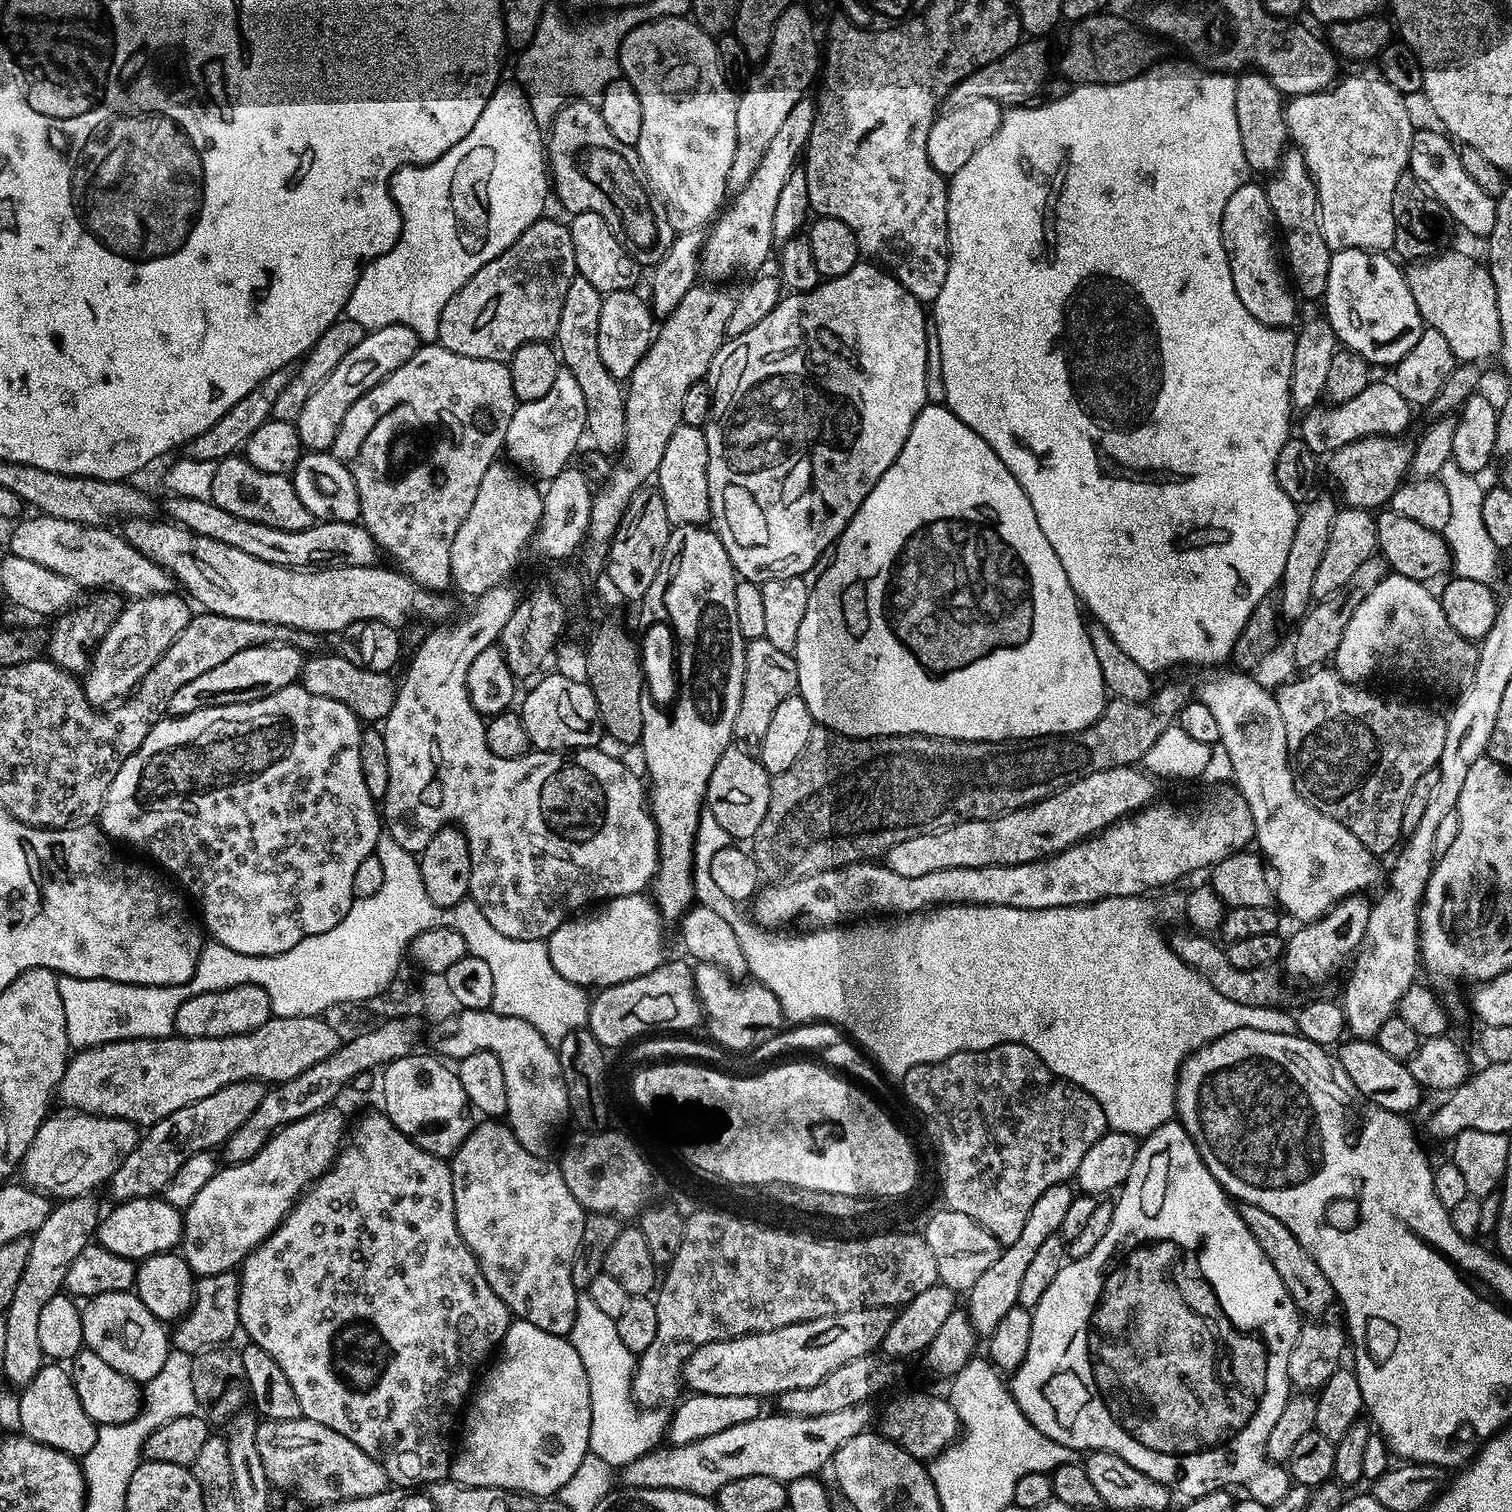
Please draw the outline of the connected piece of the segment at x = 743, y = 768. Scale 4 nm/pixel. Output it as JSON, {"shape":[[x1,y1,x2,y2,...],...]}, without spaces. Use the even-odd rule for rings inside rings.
{"shape":[[730,746,718,758,714,774,710,774,706,808,714,814,722,829,726,830,733,841,751,841,762,818,766,818,766,806,770,806,770,786,772,777,768,775,762,762,749,749,743,746]]}

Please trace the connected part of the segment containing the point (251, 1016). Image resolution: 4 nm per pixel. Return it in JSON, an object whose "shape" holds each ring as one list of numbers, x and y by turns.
{"shape":[[239,984,226,990,203,992,186,998,186,1002,178,1006,175,1031,186,1038,222,1038,258,1030,258,1026,262,1026,272,1017,272,1007,266,990,262,990,262,986,257,984]]}

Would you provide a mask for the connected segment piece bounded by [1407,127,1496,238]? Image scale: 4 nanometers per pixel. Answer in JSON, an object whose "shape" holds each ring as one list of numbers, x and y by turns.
{"shape":[[1424,128,1421,132,1420,129,1413,131,1407,171,1431,192,1435,200,1442,202,1455,223,1457,220,1472,236,1486,238,1490,230,1494,230,1495,199,1486,194,1486,190,1481,190,1470,179,1470,174,1466,174,1457,145,1443,131,1433,128]]}

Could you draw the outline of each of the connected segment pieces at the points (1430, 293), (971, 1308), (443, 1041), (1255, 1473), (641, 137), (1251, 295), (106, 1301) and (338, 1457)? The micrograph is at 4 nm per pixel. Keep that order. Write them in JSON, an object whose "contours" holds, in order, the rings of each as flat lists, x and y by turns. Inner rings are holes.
{"contours":[[[1441,251,1430,260,1421,260,1407,269,1410,294,1414,294,1414,302,1420,311,1420,317,1427,327,1438,330,1454,350,1457,361,1460,362,1485,362,1491,358,1499,357,1500,343,1502,342,1502,326,1498,318,1498,298,1494,290,1494,282,1490,278,1487,267,1480,264,1472,256,1464,252]],[[1068,1184,1050,1186,1050,1190,1046,1190,1046,1194,1038,1198,1038,1202,1034,1202,1034,1210,1030,1210,1030,1218,1026,1218,1026,1226,1022,1226,1022,1234,1001,1251,998,1262,992,1263,982,1273,982,1278,978,1278,978,1282,974,1282,972,1289,966,1293,968,1317,974,1330,981,1337,991,1336,998,1322,1002,1322,1002,1317,1011,1308,1017,1307,1022,1277,1033,1260,1035,1252,1041,1248,1042,1242,1046,1242,1046,1238,1059,1233,1062,1218,1066,1214,1066,1209,1070,1207,1073,1195,1073,1189]],[[460,1008,453,1016,446,1017,433,1030,432,1044,437,1048,435,1051,441,1057,453,1056,453,1061,456,1062,475,1052,493,1052,498,1058,498,1062,502,1062,502,1074,506,1078,506,1102,509,1109,512,1109,506,1117,508,1127,512,1129,522,1147,530,1150,530,1154,542,1157,549,1155,547,1140,551,1138,552,1131,559,1126,560,1119,563,1116,567,1117,570,1112,568,1091,564,1085,564,1071,560,1069,557,1049,548,1044,546,1038,542,1038,542,1034,538,1034,538,1030,534,1030,534,1026,530,1026,530,1022,526,1022,522,1018,503,1016,486,1008,482,1010]],[[1179,1119,1167,1120,1158,1126,1158,1130,1139,1141,1137,1157,1118,1195,1120,1197,1114,1200,1110,1230,1106,1230,1102,1242,1098,1242,1086,1258,1069,1259,1064,1268,1058,1270,1058,1278,1050,1282,1046,1294,1042,1294,1032,1312,1030,1350,1022,1366,1011,1373,1012,1396,1022,1414,1026,1414,1026,1418,1046,1434,1046,1438,1054,1438,1054,1442,1062,1442,1062,1446,1075,1448,1077,1453,1118,1454,1118,1458,1130,1462,1134,1470,1150,1474,1154,1482,1162,1482,1173,1493,1181,1492,1184,1498,1228,1490,1233,1487,1231,1484,1248,1484,1247,1495,1262,1502,1265,1510,1271,1510,1294,1486,1287,1467,1273,1462,1264,1453,1264,1440,1270,1438,1270,1430,1274,1430,1274,1422,1278,1422,1290,1395,1290,1350,1294,1350,1294,1342,1300,1333,1301,1313,1296,1311,1282,1278,1278,1278,1278,1270,1270,1266,1270,1258,1266,1258,1246,1222,1242,1222,1237,1205,1202,1162,1190,1134,1180,1125]],[[666,16,663,20,652,20,649,24,640,24,626,34,626,38,620,41,618,49,618,68,623,79,629,80,634,86,634,90,638,94,638,102,642,102,642,134,638,134,638,142,634,147,644,167,643,177,648,187,652,189,666,210,666,222,670,222,672,231,676,234,703,229,725,207,726,197,729,195,726,174,730,174,730,161,734,158,734,146,736,145,734,126,736,125,738,96,735,91,732,93,733,85,726,79,726,73,720,66,716,40,706,35,691,19,683,16]],[[1249,182,1234,190,1222,214,1222,238,1230,262,1230,274,1234,278,1234,290,1238,290,1242,306,1246,306,1246,310,1250,310,1258,322,1271,328,1295,325,1298,296,1278,251,1276,219,1263,183]],[[131,1291,107,1292,91,1297,83,1305,80,1317,84,1347,98,1354,106,1366,114,1366,118,1374,126,1374,137,1382,146,1382,162,1370,162,1362,166,1362,170,1351,169,1333,161,1320,150,1314,150,1310,146,1310,144,1303]],[[264,1420,257,1423,256,1441,258,1454,262,1458,262,1466,266,1466,268,1483,285,1494,293,1492,313,1506,333,1504,339,1500,354,1498,370,1498,370,1494,378,1494,389,1487,390,1481,386,1470,370,1454,366,1454,350,1438,330,1430,330,1426,322,1426,313,1420]]]}

